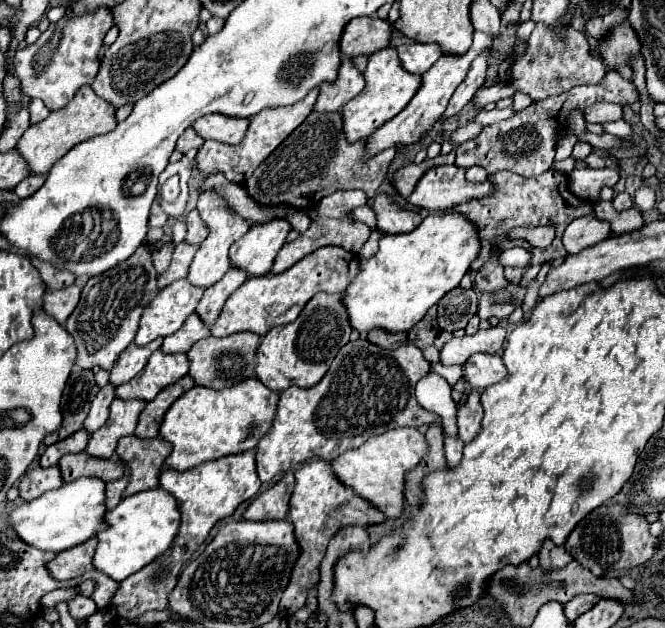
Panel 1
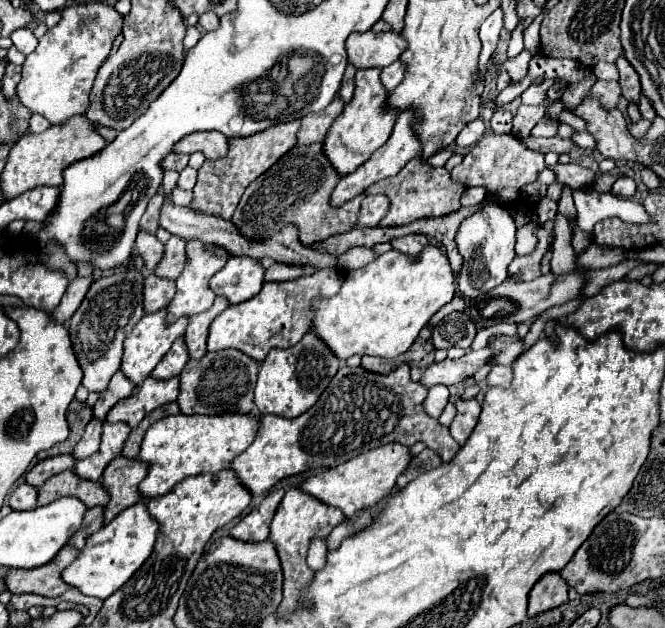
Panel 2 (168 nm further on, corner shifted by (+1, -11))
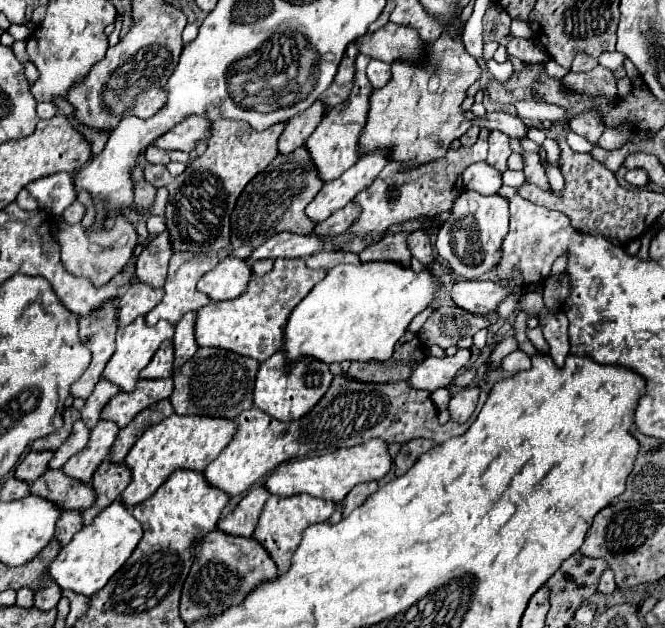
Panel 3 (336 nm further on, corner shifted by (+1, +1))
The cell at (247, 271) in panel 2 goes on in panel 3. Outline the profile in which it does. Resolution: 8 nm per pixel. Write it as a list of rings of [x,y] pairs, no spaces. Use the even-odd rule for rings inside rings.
[[[228,256],[214,270],[206,272],[206,276],[198,280],[196,288],[214,302],[234,300],[246,290],[250,278],[252,272],[246,260]]]

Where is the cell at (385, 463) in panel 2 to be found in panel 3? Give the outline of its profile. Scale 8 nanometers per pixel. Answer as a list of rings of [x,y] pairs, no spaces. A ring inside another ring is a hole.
[[[366,440],[354,448],[340,448],[330,454],[314,456],[314,458],[300,458],[292,462],[280,464],[266,480],[264,488],[274,496],[294,496],[294,494],[310,494],[332,502],[342,502],[344,496],[362,482],[380,480],[388,474],[392,466],[392,458],[388,454],[388,446],[384,440]]]

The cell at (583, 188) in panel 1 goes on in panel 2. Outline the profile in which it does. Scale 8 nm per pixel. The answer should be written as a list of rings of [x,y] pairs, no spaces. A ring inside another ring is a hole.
[[[618,178],[612,186],[612,194],[618,196],[632,196],[636,192],[636,184],[632,178]]]

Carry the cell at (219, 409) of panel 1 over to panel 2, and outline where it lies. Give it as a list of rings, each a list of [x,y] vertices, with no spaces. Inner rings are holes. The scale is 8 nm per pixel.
[[[174,414],[158,420],[154,426],[148,428],[142,440],[140,460],[150,462],[148,476],[140,482],[142,498],[148,500],[152,496],[168,494],[184,478],[226,470],[230,466],[230,460],[234,460],[238,452],[244,452],[250,442],[254,442],[254,436],[258,434],[258,424],[260,416],[254,414]]]

